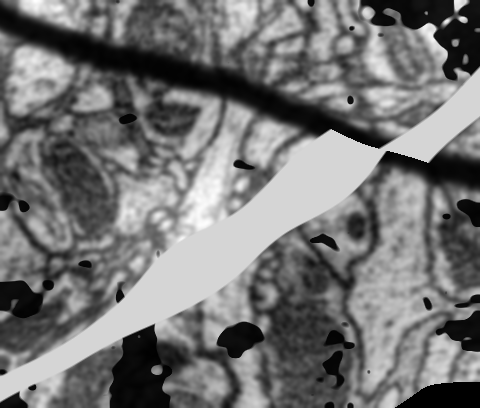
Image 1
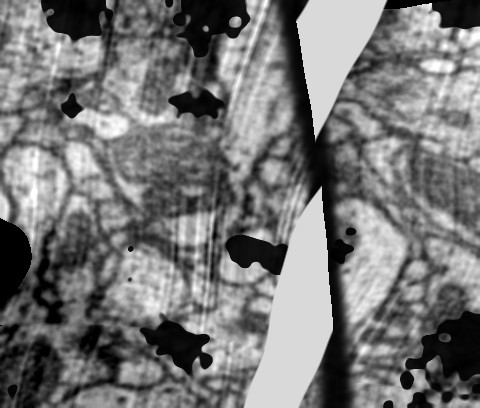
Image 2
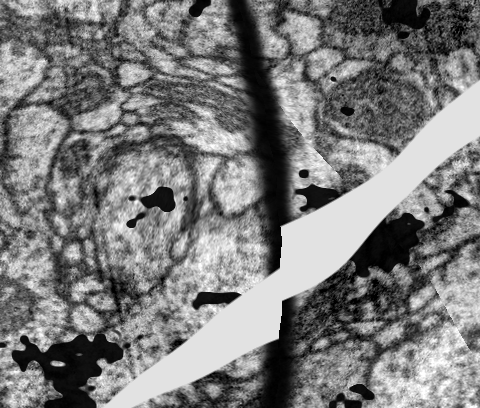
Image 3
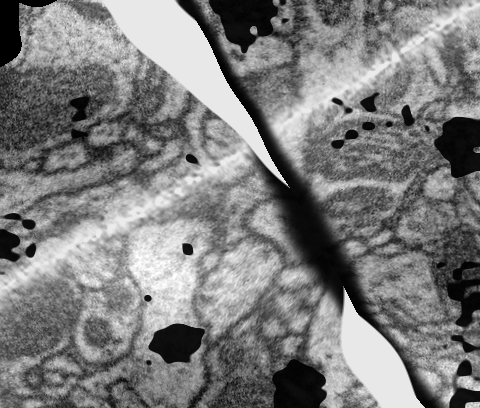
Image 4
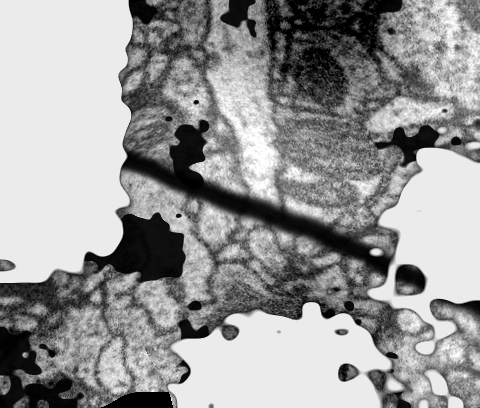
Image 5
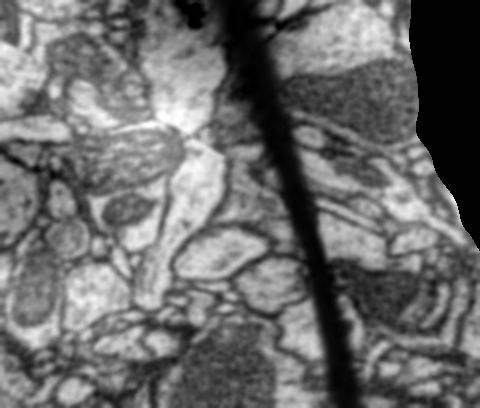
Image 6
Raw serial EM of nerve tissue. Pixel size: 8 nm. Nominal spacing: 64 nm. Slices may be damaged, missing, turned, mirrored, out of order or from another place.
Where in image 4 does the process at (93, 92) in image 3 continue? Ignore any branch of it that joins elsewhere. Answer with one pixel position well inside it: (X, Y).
(441, 183)

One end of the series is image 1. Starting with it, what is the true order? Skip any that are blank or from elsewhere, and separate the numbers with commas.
1, 4, 6, 5, 2, 3

